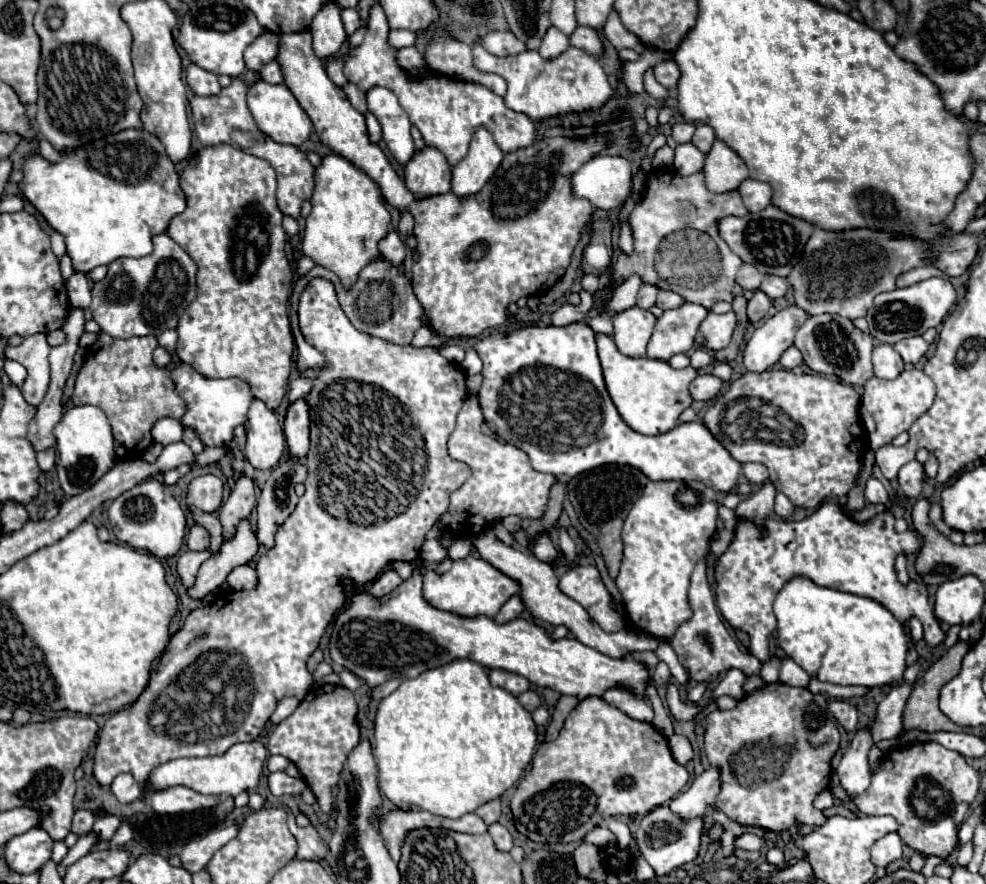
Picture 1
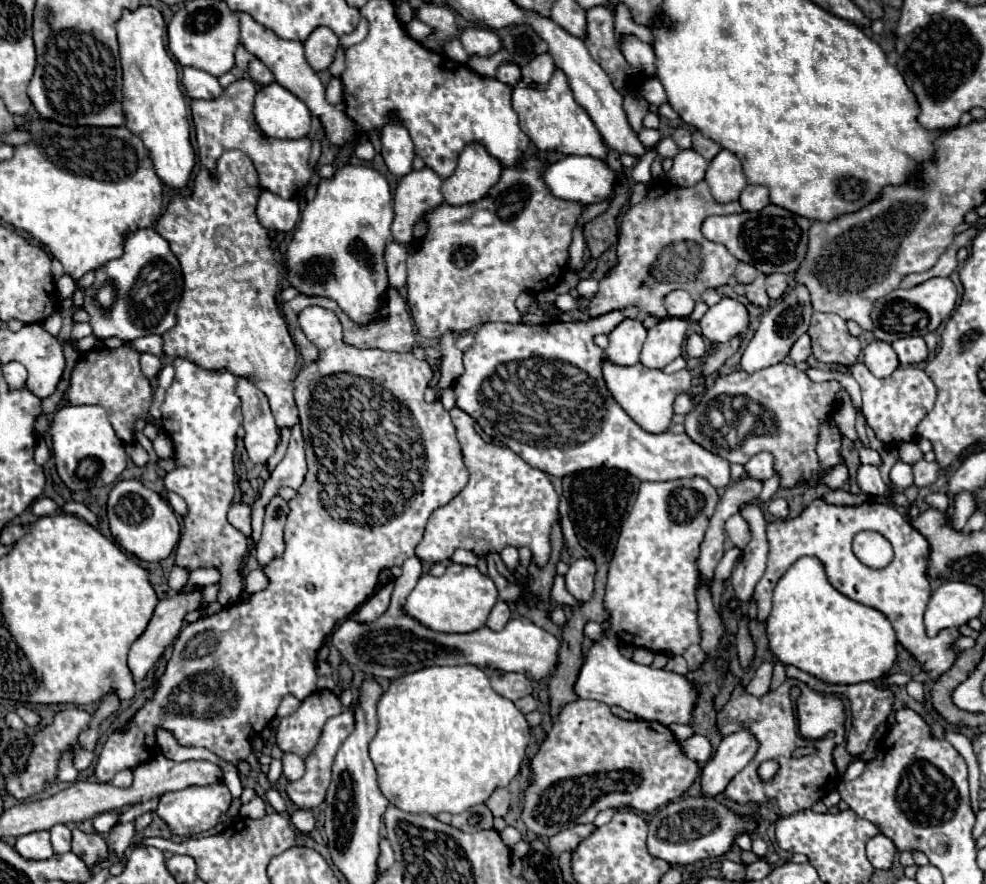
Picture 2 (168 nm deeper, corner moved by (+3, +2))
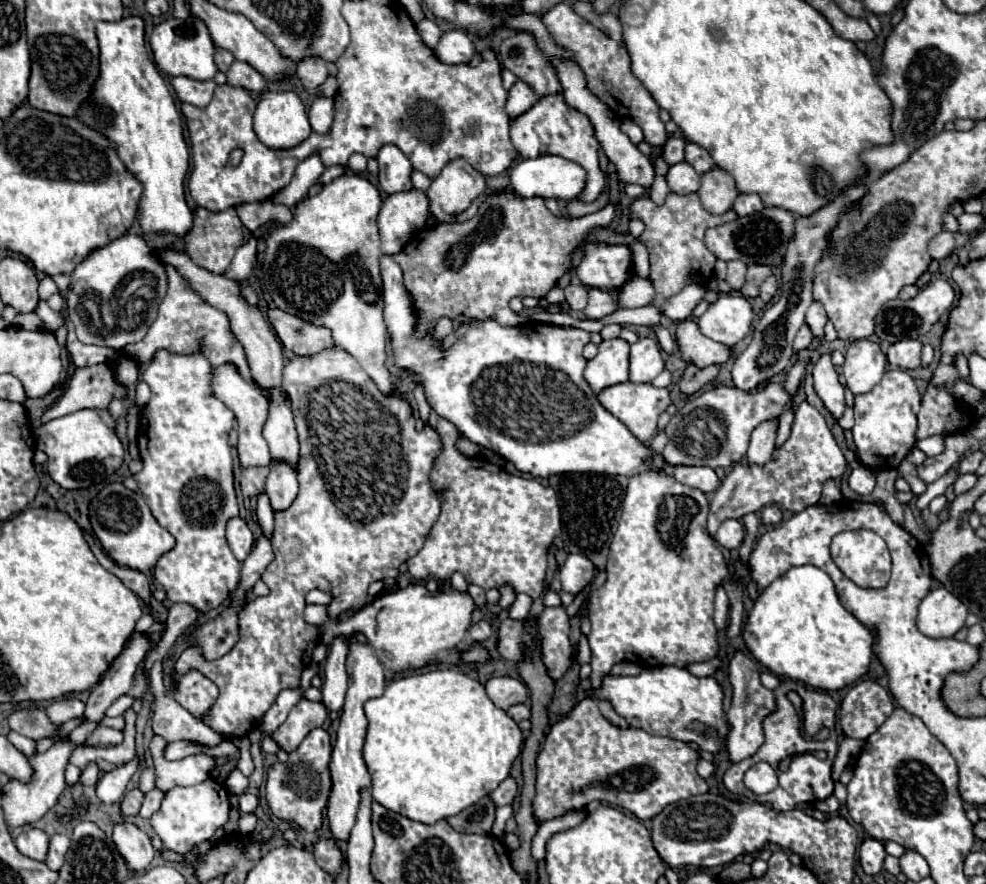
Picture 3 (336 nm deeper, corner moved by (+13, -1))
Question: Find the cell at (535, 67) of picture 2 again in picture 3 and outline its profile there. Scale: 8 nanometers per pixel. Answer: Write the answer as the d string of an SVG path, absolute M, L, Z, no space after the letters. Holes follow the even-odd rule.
M517 81L517 83L513 85L513 89L509 91L509 99L507 99L505 111L507 111L507 115L509 115L511 119L515 119L515 117L519 117L521 113L529 111L535 103L537 103L537 95L533 93L533 89L531 89L527 83Z

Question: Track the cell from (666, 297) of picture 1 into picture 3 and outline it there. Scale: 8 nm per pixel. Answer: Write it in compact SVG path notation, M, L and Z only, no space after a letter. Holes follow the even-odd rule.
M687 285L669 301L665 301L663 315L667 315L673 321L685 321L687 317L691 317L693 309L703 301L703 295L705 295L703 285Z

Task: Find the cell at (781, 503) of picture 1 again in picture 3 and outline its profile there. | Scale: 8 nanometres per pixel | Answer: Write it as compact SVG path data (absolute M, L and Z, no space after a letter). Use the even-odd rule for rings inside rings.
M769 505L761 511L761 521L765 525L777 525L781 521L781 509L777 505Z

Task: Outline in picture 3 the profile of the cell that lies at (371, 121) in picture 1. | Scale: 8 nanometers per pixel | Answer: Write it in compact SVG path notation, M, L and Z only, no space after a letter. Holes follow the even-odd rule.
M353 153L353 155L349 157L347 167L349 167L351 171L355 171L355 173L363 173L363 171L367 169L367 159L365 159L365 155L361 155L361 153Z

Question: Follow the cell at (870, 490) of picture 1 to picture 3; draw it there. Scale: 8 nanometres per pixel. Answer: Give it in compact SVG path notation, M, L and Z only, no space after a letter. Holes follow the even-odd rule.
M859 465L849 475L849 487L859 495L869 495L875 487L875 473L869 467Z

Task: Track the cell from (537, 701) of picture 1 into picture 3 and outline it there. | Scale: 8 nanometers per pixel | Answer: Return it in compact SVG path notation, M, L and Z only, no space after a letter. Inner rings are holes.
M513 705L513 707L507 711L507 715L509 715L515 723L519 723L519 721L523 721L523 719L529 719L529 717L531 717L531 711L529 711L527 705Z

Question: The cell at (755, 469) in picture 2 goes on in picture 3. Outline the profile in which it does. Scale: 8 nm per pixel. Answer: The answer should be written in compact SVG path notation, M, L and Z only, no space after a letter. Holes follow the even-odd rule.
M769 419L769 421L763 421L761 425L757 425L753 429L751 445L749 445L749 451L747 451L747 461L749 463L765 465L771 459L771 453L775 449L777 427L779 427L779 421L777 419Z

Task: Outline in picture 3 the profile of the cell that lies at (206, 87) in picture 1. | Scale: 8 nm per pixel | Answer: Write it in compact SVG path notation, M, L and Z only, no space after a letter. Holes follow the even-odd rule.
M173 77L171 81L177 99L195 107L205 107L209 105L213 91L215 91L215 81L195 81L189 77Z

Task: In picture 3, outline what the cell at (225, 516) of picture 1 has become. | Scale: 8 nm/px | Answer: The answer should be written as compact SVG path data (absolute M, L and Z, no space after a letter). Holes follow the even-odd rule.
M235 517L227 523L227 543L229 543L233 555L237 557L237 561L245 561L245 557L251 553L255 539L243 519Z

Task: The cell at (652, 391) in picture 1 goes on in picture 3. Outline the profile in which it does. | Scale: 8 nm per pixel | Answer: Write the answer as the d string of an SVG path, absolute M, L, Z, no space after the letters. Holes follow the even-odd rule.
M627 381L621 385L613 385L609 389L603 389L599 393L599 403L613 417L617 417L641 443L649 443L657 433L657 419L671 405L671 399L669 399L667 389L657 389L649 383L629 383Z

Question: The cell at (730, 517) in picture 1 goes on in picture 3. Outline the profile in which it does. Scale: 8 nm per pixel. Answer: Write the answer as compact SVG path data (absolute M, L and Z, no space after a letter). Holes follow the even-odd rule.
M737 519L723 521L715 533L715 541L725 549L737 549L743 543L743 537L745 537L745 529Z

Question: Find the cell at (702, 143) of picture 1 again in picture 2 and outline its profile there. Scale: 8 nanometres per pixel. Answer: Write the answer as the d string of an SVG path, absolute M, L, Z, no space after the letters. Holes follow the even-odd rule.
M699 130L693 132L693 150L699 152L705 160L713 160L713 156L721 150L721 146L717 142L713 142L711 138L705 138Z

